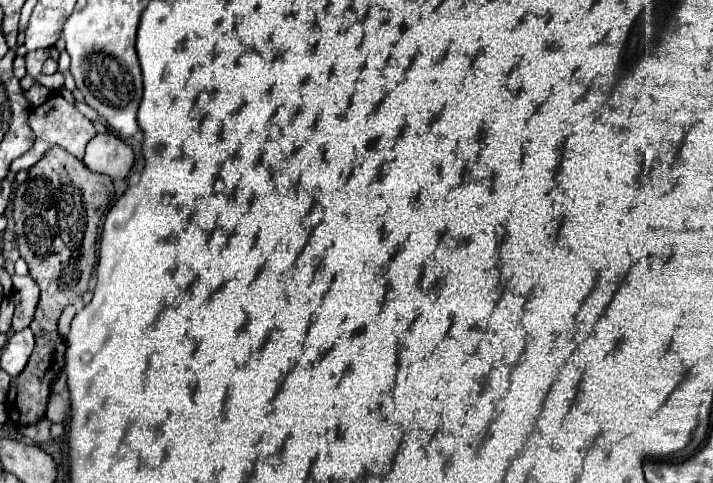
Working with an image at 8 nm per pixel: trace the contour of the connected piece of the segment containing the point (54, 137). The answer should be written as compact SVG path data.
M49 97L45 103L37 105L37 107L31 107L31 113L29 113L29 127L31 131L35 133L35 141L33 141L33 147L21 155L19 159L15 159L9 167L11 173L17 173L21 169L29 169L33 165L33 161L41 159L41 155L45 153L45 149L51 149L53 145L59 145L63 147L65 151L69 151L71 155L75 155L77 159L83 159L83 153L85 153L85 145L89 139L95 137L95 125L85 117L81 115L71 103L67 103L65 99L61 97Z

